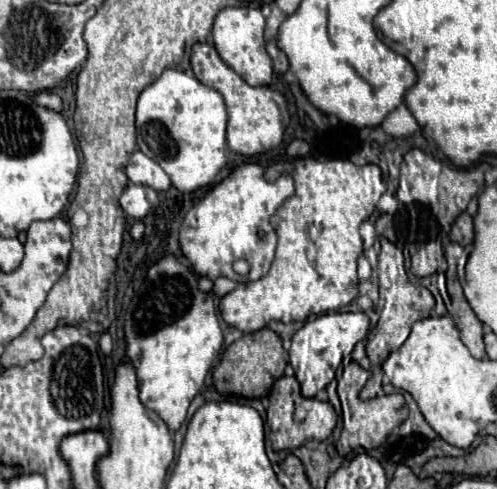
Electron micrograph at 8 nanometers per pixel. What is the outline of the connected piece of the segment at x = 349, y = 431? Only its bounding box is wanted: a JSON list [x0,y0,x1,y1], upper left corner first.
[336,361,409,457]

